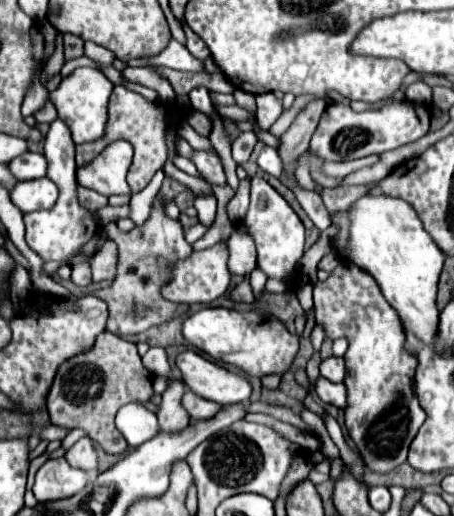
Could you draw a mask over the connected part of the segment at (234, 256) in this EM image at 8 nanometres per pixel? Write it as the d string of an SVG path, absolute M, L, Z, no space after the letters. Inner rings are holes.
M235 231L231 235L231 239L227 241L229 245L229 271L233 275L249 275L255 267L257 267L257 251L255 251L255 243L249 235Z

